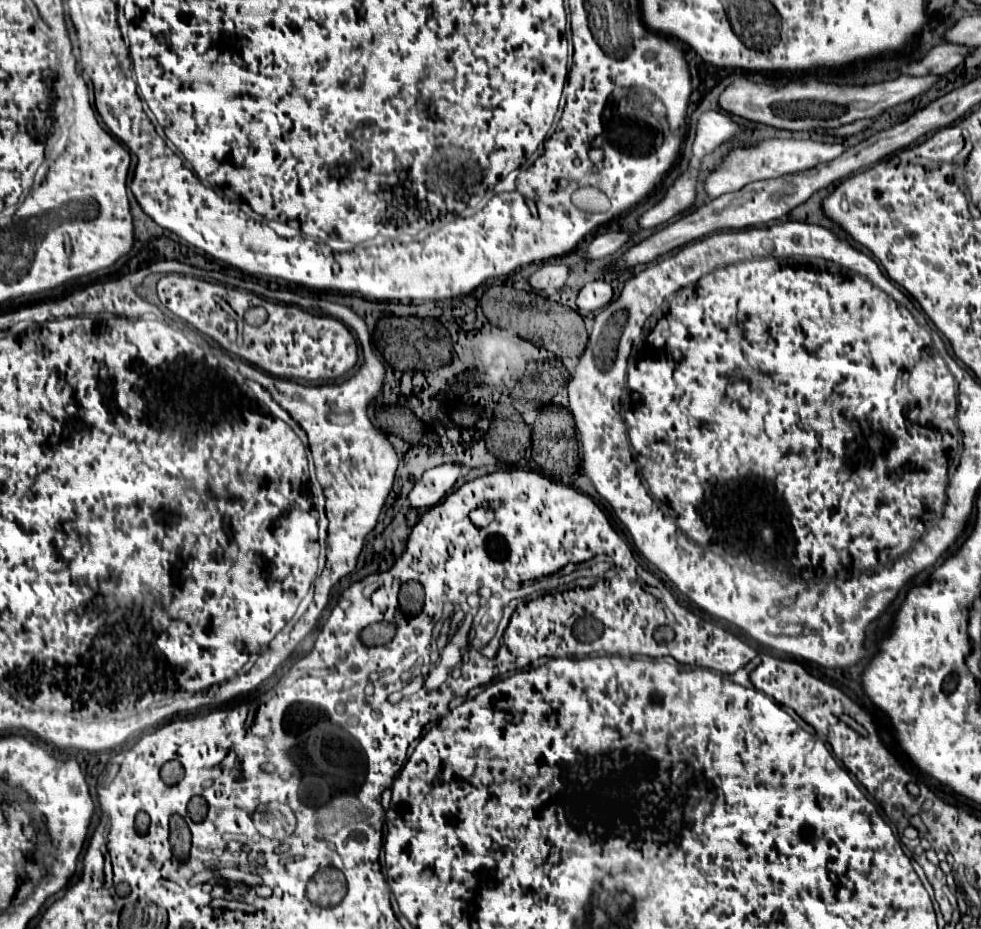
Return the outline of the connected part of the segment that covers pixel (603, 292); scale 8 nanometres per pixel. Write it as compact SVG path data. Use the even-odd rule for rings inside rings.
M591 281L587 283L579 295L577 295L577 307L581 311L597 311L601 307L605 307L609 301L613 299L613 289L609 283L605 281Z

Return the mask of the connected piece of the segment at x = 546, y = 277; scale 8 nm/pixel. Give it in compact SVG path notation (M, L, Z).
M547 263L541 269L537 269L531 277L529 277L529 285L535 291L547 291L547 289L557 289L567 281L569 275L569 267L561 265L561 263Z

